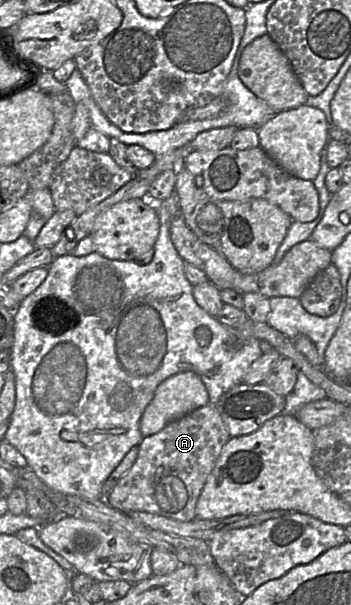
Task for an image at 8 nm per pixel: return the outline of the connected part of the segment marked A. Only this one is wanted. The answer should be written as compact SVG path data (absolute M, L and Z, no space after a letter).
M207 404L167 424L160 432L145 436L138 445L138 456L130 470L118 481L111 493L103 498L113 508L130 514L144 511L177 521L197 519L196 504L203 487L231 436L213 404Z

